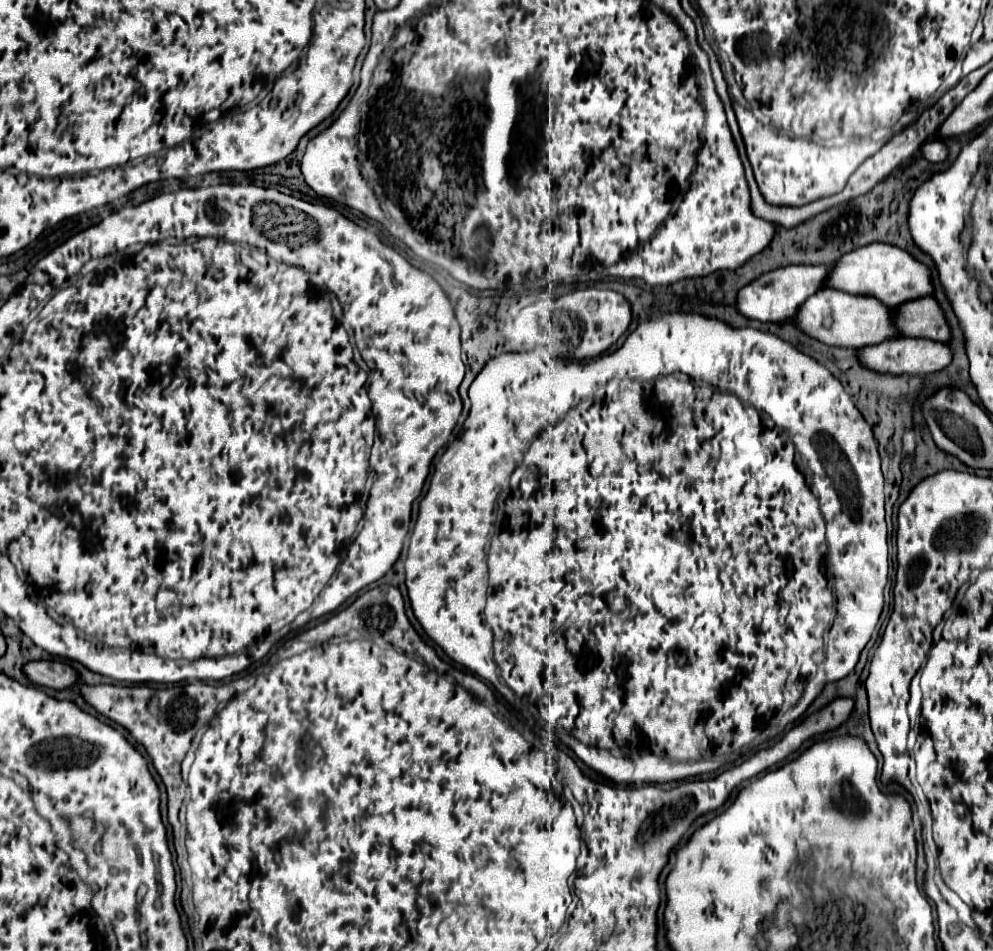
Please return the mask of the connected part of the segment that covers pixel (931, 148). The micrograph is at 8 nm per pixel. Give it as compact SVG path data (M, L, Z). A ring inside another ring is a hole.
M941 140L925 142L921 152L923 152L923 158L927 158L929 162L945 162L949 156L949 148Z

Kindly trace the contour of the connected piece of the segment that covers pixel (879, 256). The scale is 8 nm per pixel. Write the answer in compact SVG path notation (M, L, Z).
M867 244L865 248L857 248L855 252L841 256L825 284L827 288L837 288L843 292L871 294L893 308L921 296L933 296L935 292L931 270L909 252L891 244Z

